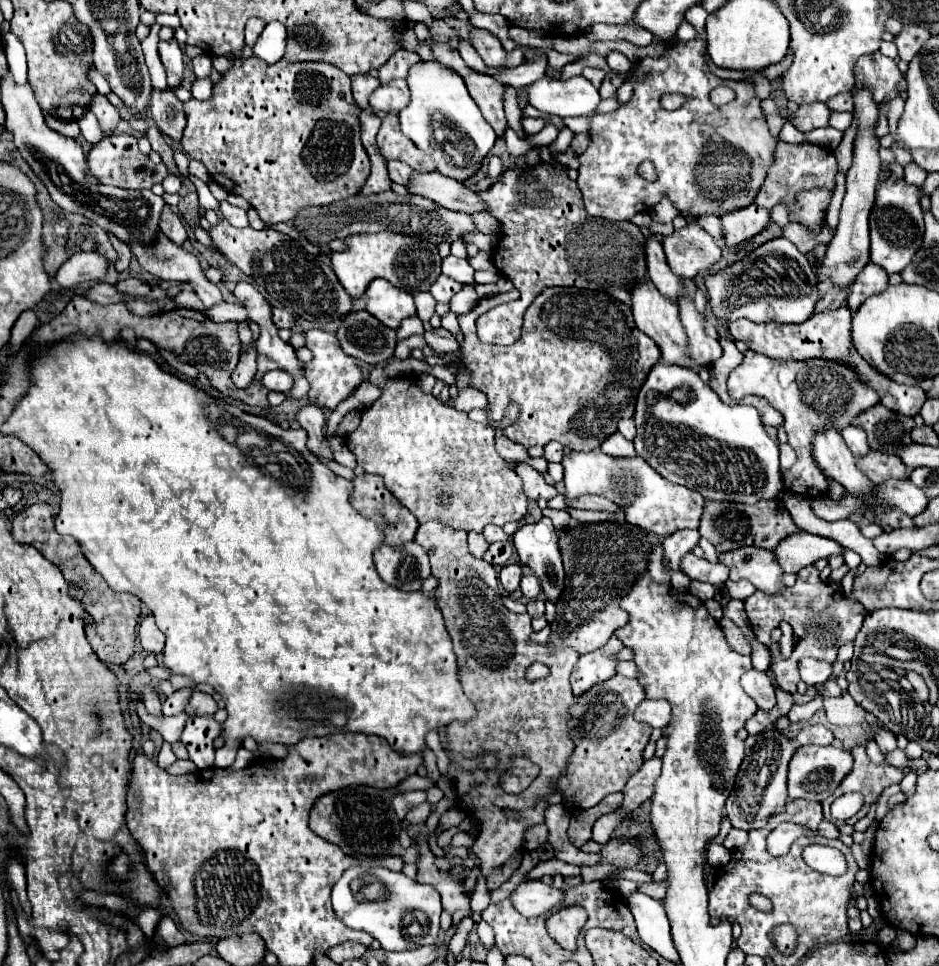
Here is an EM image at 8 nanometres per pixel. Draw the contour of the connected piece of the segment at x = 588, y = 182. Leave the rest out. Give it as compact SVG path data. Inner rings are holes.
M696 38L690 42L674 42L674 46L666 46L666 54L660 60L644 58L638 62L632 70L632 76L638 78L634 96L622 104L614 112L606 114L594 114L590 118L590 130L588 138L590 144L584 154L578 156L580 168L578 168L578 188L584 198L584 206L590 216L596 218L608 218L608 220L630 220L638 212L650 212L660 200L662 194L668 194L670 202L676 206L680 216L686 220L694 220L700 216L722 216L734 210L742 210L750 204L754 204L754 198L758 196L758 190L766 178L766 170L774 164L774 150L778 144L778 138L772 136L766 116L762 112L762 102L754 92L754 86L750 82L736 82L736 80L720 80L716 78L708 64L706 64L706 42ZM642 72L648 72L646 78L642 78ZM714 86L730 86L736 92L736 100L726 106L714 106L708 100L708 92ZM666 92L680 92L686 94L690 100L674 110L668 112L660 108L660 96ZM644 160L650 160L656 170L656 180L648 182L638 172L640 164Z

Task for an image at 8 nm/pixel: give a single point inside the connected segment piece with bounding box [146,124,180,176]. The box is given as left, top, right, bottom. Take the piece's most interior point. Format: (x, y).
(154, 135)

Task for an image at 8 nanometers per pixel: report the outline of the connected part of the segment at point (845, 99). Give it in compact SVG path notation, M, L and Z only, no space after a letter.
M842 93L828 100L828 107L832 111L853 112L854 102L851 93Z

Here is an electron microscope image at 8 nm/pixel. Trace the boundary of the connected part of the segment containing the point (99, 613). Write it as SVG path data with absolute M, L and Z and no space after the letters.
M36 502L36 504L28 506L26 510L22 510L14 518L12 534L14 534L14 538L18 542L30 544L36 550L40 550L52 564L56 564L62 570L66 582L72 584L72 594L76 598L80 598L80 602L84 604L86 612L92 618L90 622L86 622L86 636L88 636L90 646L98 654L98 658L102 662L124 664L132 656L132 652L134 652L136 622L138 622L138 616L140 616L140 600L134 594L110 590L108 584L102 578L98 578L98 574L94 572L90 562L80 552L76 540L56 534L56 530L54 530L56 514L58 514L58 510L52 508L50 504Z

